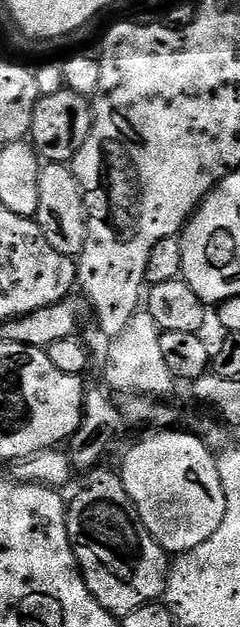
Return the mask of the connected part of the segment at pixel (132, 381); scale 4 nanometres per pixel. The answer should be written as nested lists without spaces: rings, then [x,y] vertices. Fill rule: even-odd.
[[[137,311],[130,319],[130,323],[126,323],[126,331],[122,331],[122,335],[113,337],[107,342],[108,354],[104,357],[103,384],[109,390],[117,389],[120,395],[171,398],[170,395],[175,391],[176,385],[178,386],[178,381],[164,362],[161,332],[158,323],[154,323],[154,315],[147,311]]]

